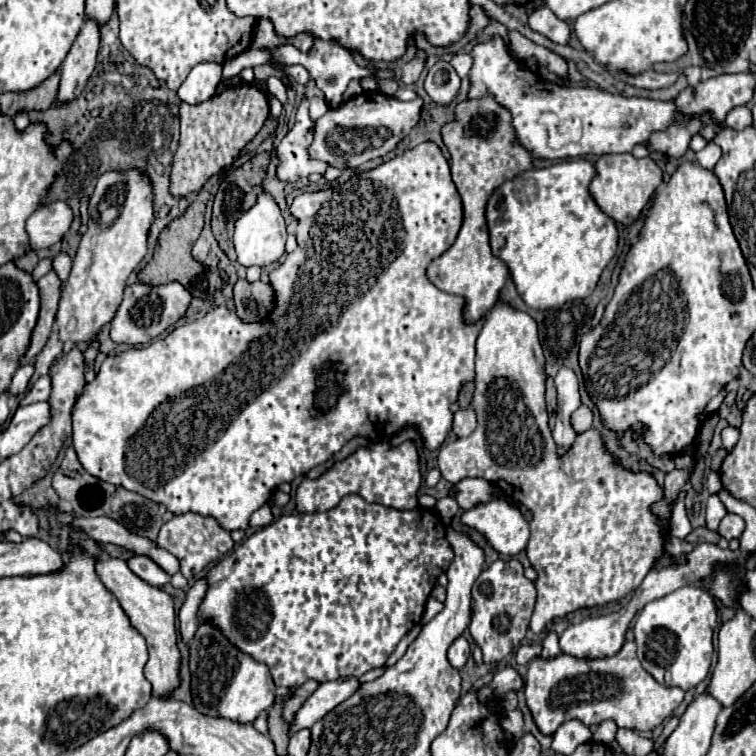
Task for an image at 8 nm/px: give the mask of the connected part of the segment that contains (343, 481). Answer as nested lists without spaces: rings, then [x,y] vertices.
[[[404,441],[396,449],[390,449],[390,443],[372,443],[370,447],[358,449],[342,463],[336,463],[330,471],[326,471],[316,481],[304,479],[298,487],[296,507],[300,513],[328,511],[336,507],[344,495],[356,493],[368,503],[378,503],[398,511],[408,511],[418,507],[416,493],[420,489],[420,483],[422,483],[420,463],[418,463],[418,453],[412,441]]]

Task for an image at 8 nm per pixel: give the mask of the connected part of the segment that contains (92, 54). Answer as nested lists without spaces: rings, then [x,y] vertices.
[[[84,21],[84,27],[78,39],[74,41],[74,47],[70,49],[68,57],[62,63],[56,105],[72,101],[80,97],[80,93],[84,91],[86,81],[96,65],[98,41],[100,41],[100,27],[94,21]]]

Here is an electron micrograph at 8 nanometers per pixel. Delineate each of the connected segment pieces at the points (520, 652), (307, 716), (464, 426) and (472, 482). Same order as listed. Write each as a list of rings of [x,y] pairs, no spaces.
[[[541,644],[521,645],[515,652],[516,663],[528,664],[533,658],[540,656],[541,649]]]
[[[356,677],[320,683],[318,689],[306,699],[306,703],[296,711],[294,721],[290,723],[290,733],[296,733],[300,729],[310,729],[328,711],[332,711],[342,701],[346,701],[358,689],[358,685],[360,683]]]
[[[460,409],[454,413],[454,421],[452,421],[452,431],[458,437],[468,437],[476,427],[476,415],[474,409]]]
[[[462,479],[452,487],[450,495],[456,499],[460,509],[470,509],[492,499],[492,485],[484,479]]]

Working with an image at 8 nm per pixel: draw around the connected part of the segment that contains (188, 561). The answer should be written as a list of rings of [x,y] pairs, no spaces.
[[[184,513],[172,517],[168,523],[162,525],[156,545],[166,549],[180,561],[180,571],[190,581],[196,575],[200,575],[204,569],[208,569],[212,563],[222,559],[222,555],[226,555],[234,547],[234,541],[226,529],[218,527],[216,519],[202,517],[198,513]]]

